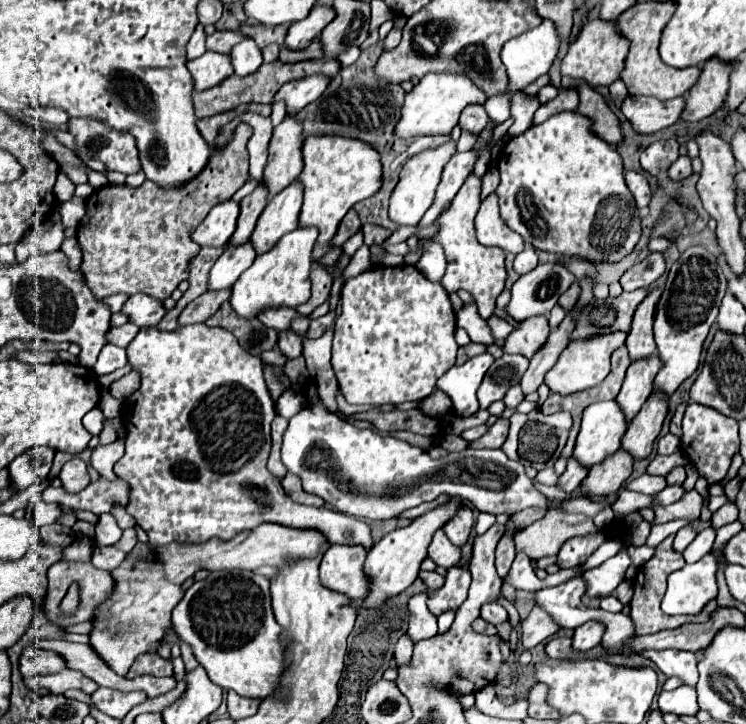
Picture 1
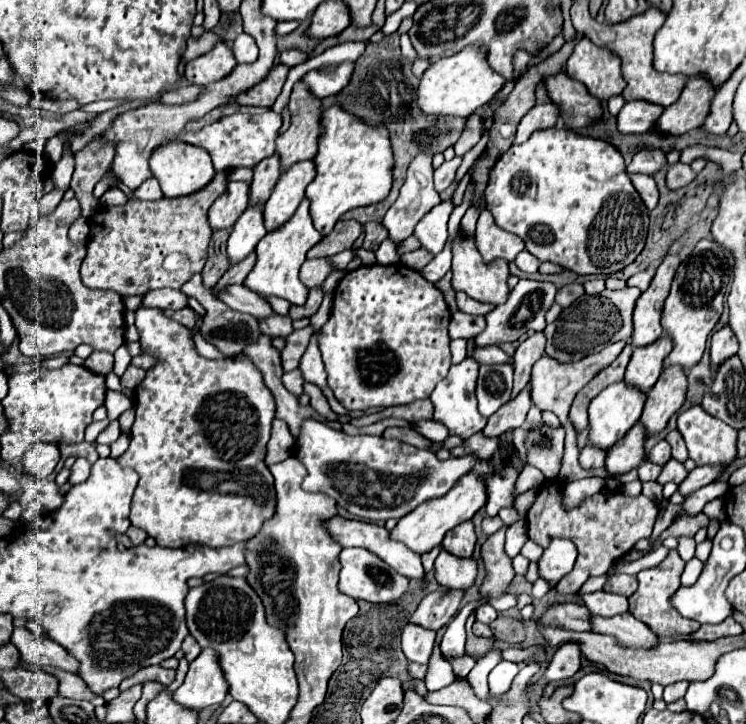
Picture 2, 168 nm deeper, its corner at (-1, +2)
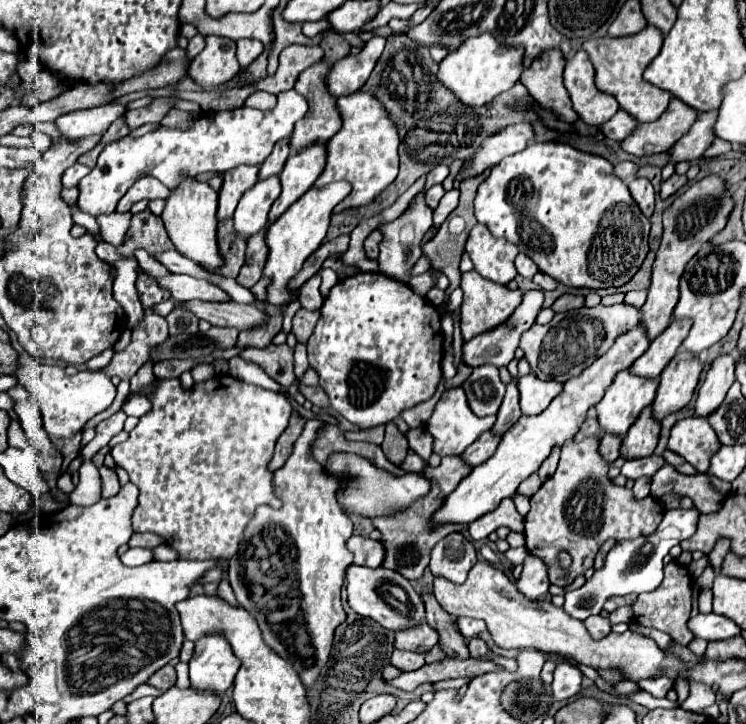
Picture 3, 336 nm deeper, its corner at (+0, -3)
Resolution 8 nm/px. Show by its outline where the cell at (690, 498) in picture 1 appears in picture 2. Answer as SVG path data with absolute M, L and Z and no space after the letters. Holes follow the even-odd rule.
M559 478L545 480L541 484L541 488L537 490L537 498L527 512L527 530L529 538L541 548L547 548L549 542L557 536L569 538L577 546L579 558L575 568L567 576L563 576L555 586L561 594L575 594L587 578L605 574L623 554L627 554L635 546L637 540L651 536L659 506L643 494L631 498L623 492L601 492L585 498L577 508L565 510L561 486L563 484Z

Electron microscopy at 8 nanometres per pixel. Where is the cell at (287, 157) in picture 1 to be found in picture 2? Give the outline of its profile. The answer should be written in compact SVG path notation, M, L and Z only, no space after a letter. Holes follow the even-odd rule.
M297 80L291 92L291 100L289 100L289 114L291 114L291 126L287 132L283 132L277 138L277 154L281 158L283 170L287 170L289 166L293 166L299 160L311 160L317 154L317 142L319 142L319 134L323 134L323 128L319 126L319 118L321 118L321 100L317 100L309 90L307 84L303 80Z

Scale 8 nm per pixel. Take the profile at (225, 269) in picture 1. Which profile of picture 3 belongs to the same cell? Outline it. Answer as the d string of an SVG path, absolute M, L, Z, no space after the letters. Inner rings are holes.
M278 177L258 181L250 191L246 191L234 213L236 235L242 239L250 239L258 231L262 231L268 223L270 205L278 195L280 195Z

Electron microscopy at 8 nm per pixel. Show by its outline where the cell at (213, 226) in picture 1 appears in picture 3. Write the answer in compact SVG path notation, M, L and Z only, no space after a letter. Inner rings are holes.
M240 165L230 169L224 175L224 185L220 189L220 199L218 199L218 221L230 219L234 215L234 209L242 195L254 187L258 181L258 167L252 165Z

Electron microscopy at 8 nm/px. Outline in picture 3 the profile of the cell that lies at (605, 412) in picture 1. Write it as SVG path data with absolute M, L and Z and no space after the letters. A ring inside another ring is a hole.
M620 371L596 405L598 423L604 433L624 437L642 409L650 407L656 395L658 381Z

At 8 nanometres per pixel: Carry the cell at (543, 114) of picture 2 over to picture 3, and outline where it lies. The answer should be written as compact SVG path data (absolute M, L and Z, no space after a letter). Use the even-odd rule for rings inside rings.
M532 123L508 125L500 133L486 139L482 143L482 147L478 147L472 165L468 169L462 167L456 179L466 179L466 177L472 177L472 175L478 175L484 169L498 165L506 155L512 155L512 153L526 149L526 145L530 145L532 141L534 141Z

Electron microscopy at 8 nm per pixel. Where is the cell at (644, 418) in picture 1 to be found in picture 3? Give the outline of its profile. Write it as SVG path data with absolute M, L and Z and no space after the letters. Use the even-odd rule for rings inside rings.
M676 353L660 375L656 399L652 403L652 417L662 421L666 415L686 407L698 385L702 363L694 355Z

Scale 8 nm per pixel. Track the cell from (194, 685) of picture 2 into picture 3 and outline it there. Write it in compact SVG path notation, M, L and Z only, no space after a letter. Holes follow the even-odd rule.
M206 635L202 641L196 643L194 657L190 659L190 687L194 691L200 693L210 691L214 695L224 695L232 687L236 671L238 671L238 659L230 651L230 645L226 643L226 639L222 639L222 635Z

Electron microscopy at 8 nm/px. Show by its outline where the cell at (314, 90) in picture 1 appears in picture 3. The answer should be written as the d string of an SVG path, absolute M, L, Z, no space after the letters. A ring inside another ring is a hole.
M372 37L358 55L348 55L336 61L326 75L328 93L336 99L356 93L366 83L368 75L374 69L374 63L380 59L384 43L384 37Z

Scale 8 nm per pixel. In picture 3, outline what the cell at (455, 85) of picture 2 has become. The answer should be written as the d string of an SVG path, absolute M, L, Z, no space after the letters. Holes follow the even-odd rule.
M484 33L484 35L472 37L470 41L462 43L460 51L450 51L440 61L436 81L440 85L444 85L448 91L452 91L456 95L456 99L460 103L464 103L466 107L486 105L496 95L504 93L516 85L516 81L522 75L522 67L518 67L520 61L522 61L522 49L506 47L504 43L498 43L492 35Z

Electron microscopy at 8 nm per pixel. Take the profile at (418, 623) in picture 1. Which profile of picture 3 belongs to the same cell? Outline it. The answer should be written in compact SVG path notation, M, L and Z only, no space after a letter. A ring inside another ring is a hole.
M396 649L390 657L390 663L394 667L398 667L400 671L414 671L414 669L420 669L424 665L424 659L426 659L428 653L418 653L418 651L400 651Z

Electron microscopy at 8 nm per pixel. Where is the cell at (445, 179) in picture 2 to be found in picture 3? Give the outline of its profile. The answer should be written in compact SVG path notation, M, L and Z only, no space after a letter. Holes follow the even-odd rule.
M438 183L438 185L432 185L430 189L428 189L428 193L426 193L426 203L430 203L430 207L432 209L436 209L438 207L438 201L442 199L442 195L444 195L446 191L444 191L444 187Z

